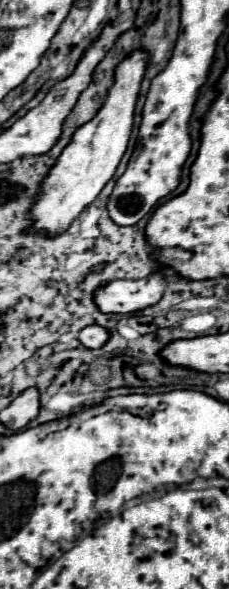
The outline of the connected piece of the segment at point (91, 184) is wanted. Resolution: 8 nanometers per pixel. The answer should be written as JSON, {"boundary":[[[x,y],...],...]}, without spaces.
{"boundary":[[[135,51],[129,57],[125,57],[119,63],[119,69],[115,71],[115,83],[109,89],[105,105],[99,109],[95,119],[81,125],[71,143],[63,149],[61,157],[57,159],[55,167],[49,171],[49,175],[43,181],[43,191],[35,199],[35,205],[31,207],[31,213],[35,217],[35,229],[47,231],[47,235],[59,235],[63,233],[73,219],[91,203],[97,199],[105,183],[113,177],[125,149],[131,137],[133,129],[133,117],[135,117],[135,103],[139,95],[139,85],[145,73],[145,65],[149,61],[149,55],[143,51]]]}

